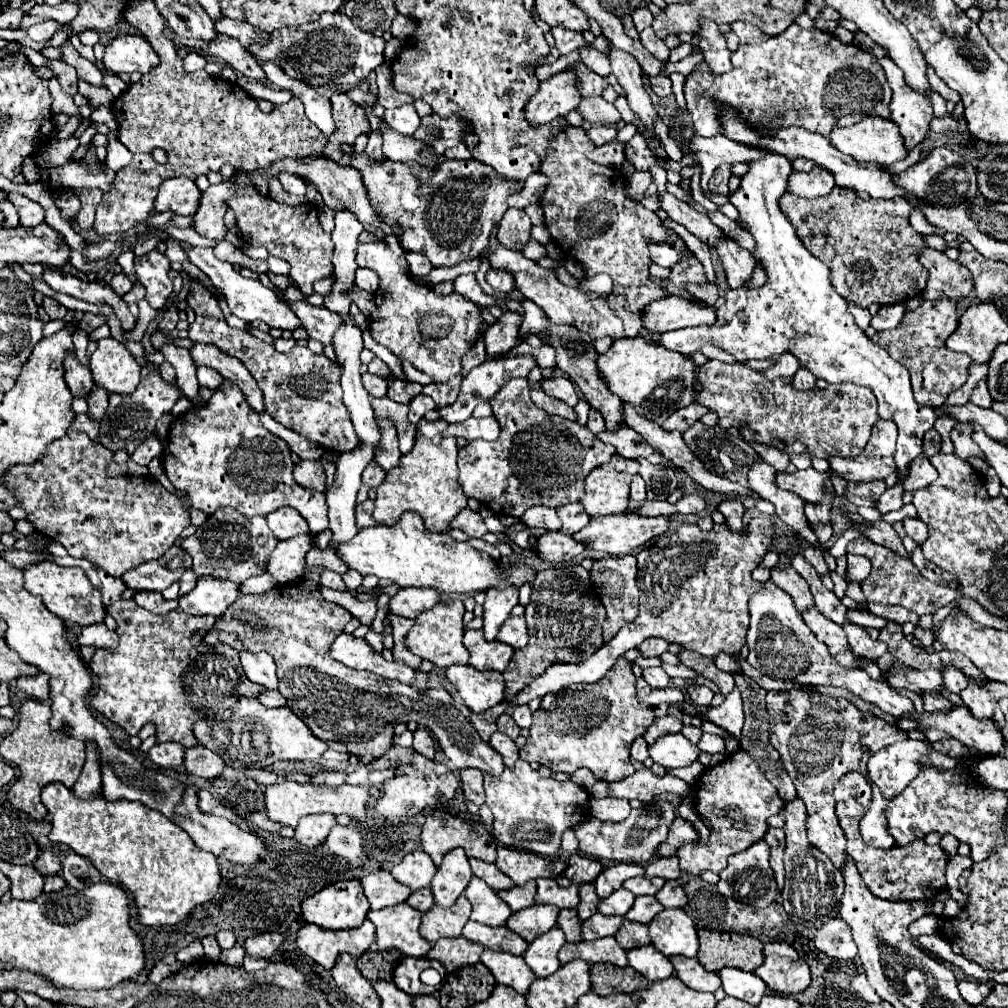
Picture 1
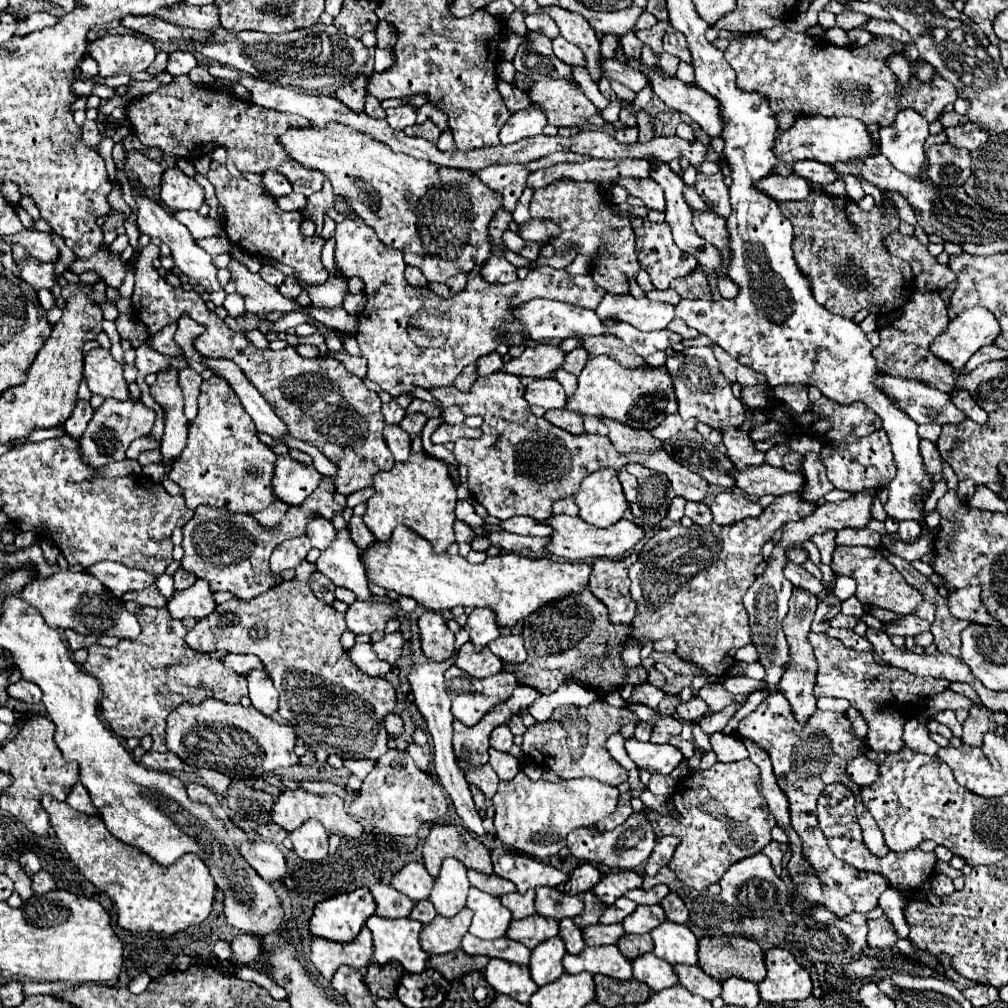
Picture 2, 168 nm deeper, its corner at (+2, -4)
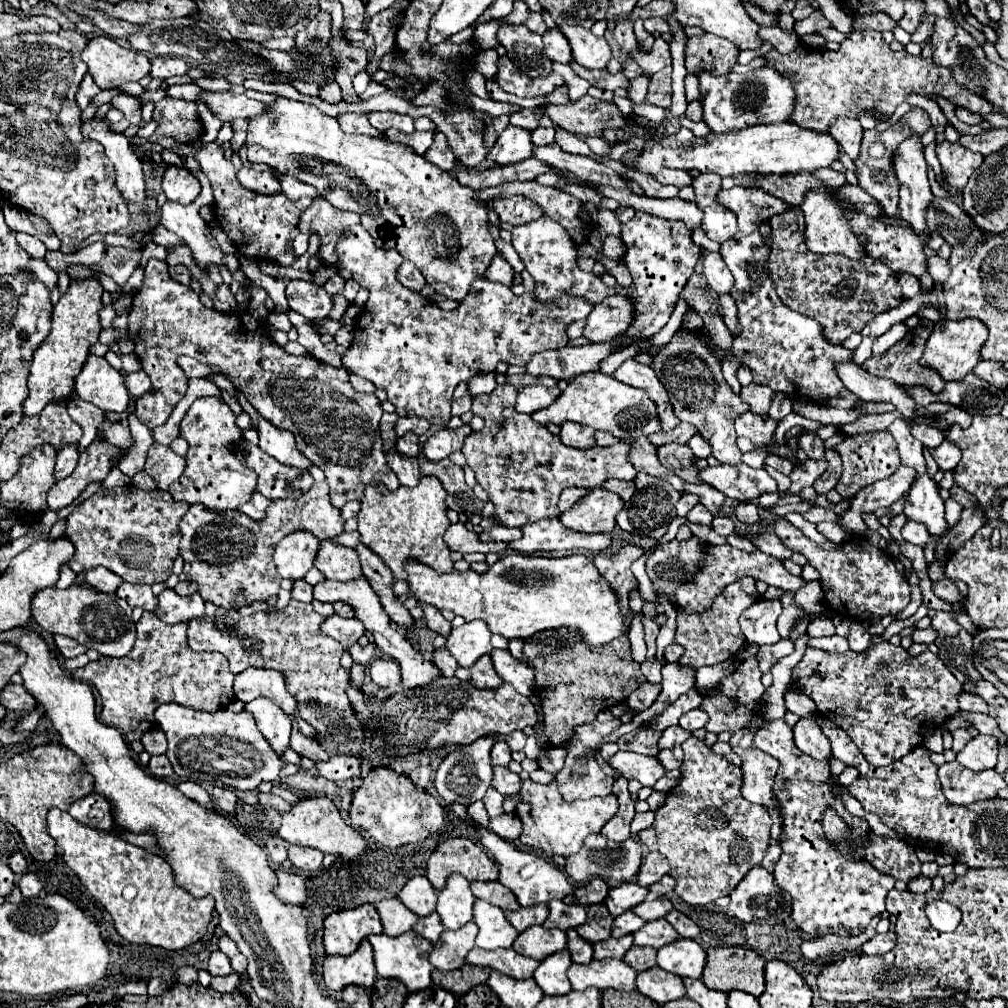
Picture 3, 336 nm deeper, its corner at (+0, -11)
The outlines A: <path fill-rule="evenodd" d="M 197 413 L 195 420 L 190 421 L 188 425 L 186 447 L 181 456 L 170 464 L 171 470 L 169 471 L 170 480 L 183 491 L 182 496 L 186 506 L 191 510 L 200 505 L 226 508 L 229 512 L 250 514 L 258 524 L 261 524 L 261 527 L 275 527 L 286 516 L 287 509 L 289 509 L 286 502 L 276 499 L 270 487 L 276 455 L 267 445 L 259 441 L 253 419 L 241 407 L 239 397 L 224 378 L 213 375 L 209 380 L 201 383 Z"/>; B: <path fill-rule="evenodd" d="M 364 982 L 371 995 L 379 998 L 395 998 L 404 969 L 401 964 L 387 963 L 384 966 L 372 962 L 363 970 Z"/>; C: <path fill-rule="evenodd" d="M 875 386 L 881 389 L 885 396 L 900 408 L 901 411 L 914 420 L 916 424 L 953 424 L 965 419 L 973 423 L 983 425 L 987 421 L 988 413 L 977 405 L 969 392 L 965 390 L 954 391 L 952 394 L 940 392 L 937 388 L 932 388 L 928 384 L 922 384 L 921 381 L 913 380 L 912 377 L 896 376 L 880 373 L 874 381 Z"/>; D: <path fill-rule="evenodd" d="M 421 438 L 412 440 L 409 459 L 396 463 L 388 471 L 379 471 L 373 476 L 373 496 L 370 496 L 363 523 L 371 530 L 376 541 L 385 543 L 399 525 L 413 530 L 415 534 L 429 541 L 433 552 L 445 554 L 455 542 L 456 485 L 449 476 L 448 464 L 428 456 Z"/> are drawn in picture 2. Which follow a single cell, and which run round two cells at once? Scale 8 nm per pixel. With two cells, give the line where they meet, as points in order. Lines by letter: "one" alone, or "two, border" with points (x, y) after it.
A: two, border (275, 499), (265, 507), (250, 514)
B: one
C: two, border (950, 394), (949, 401), (966, 418)
D: one

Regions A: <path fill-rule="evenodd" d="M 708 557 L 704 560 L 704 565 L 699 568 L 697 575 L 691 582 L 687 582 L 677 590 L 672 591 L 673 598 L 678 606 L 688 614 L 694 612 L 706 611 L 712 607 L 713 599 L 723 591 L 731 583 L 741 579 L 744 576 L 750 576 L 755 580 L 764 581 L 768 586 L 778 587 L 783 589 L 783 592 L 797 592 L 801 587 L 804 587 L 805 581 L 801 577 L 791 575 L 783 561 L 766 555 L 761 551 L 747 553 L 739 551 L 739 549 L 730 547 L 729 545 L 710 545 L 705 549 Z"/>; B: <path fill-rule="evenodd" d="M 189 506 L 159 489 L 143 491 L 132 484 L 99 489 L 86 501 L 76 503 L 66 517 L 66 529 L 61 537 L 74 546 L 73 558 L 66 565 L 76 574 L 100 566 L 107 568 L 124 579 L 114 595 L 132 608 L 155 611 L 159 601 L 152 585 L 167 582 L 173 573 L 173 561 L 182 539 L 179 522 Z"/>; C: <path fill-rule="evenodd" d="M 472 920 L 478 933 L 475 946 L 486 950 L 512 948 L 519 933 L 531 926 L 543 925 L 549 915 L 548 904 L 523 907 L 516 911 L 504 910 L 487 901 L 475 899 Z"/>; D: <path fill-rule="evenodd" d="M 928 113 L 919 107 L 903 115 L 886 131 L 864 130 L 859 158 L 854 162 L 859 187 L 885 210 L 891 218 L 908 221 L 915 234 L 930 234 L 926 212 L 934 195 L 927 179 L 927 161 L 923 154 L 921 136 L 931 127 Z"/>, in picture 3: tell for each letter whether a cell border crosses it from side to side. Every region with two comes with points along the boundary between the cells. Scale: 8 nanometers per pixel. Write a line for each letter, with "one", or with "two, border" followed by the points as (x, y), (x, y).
A: one
B: two, border (124, 582), (145, 583), (151, 586)
C: two, border (504, 910), (503, 914), (506, 920), (519, 932)
D: two, border (920, 136), (912, 134), (906, 137), (891, 158), (899, 186), (897, 216)

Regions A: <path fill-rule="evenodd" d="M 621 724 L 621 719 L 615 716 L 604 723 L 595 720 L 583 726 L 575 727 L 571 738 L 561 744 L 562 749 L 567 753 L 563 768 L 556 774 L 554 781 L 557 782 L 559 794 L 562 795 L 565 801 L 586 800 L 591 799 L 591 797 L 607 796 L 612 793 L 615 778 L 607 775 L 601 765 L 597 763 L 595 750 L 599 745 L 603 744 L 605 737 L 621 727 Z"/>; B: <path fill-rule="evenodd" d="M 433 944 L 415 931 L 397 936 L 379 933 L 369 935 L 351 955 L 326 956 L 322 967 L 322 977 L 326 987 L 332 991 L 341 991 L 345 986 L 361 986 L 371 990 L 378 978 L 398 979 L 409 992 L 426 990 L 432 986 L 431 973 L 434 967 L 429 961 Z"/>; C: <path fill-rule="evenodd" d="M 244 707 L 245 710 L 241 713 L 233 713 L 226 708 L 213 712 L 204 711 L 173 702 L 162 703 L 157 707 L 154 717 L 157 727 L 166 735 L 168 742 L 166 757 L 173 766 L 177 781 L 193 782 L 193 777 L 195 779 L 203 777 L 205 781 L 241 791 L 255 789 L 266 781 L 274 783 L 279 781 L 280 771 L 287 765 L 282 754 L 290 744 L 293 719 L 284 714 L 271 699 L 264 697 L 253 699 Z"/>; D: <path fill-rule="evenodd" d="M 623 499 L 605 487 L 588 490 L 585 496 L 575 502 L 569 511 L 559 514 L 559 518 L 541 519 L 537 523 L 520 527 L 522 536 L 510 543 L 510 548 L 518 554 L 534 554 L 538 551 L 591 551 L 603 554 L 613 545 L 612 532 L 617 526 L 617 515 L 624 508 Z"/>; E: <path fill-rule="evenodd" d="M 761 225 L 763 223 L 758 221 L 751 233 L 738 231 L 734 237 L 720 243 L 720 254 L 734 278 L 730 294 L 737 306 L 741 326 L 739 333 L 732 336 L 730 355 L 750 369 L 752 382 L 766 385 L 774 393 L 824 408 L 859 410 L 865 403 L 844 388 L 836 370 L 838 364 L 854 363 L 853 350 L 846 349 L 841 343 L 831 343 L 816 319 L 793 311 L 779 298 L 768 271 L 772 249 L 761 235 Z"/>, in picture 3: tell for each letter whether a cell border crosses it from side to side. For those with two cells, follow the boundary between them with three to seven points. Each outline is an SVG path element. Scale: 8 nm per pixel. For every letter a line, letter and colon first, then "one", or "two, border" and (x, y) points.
A: one
B: two, border (368, 938), (367, 940), (373, 950), (374, 965), (378, 977)
C: two, border (245, 710), (252, 714), (258, 731), (270, 746), (281, 755)
D: two, border (558, 519), (572, 530), (592, 533), (609, 532), (611, 534)
E: one

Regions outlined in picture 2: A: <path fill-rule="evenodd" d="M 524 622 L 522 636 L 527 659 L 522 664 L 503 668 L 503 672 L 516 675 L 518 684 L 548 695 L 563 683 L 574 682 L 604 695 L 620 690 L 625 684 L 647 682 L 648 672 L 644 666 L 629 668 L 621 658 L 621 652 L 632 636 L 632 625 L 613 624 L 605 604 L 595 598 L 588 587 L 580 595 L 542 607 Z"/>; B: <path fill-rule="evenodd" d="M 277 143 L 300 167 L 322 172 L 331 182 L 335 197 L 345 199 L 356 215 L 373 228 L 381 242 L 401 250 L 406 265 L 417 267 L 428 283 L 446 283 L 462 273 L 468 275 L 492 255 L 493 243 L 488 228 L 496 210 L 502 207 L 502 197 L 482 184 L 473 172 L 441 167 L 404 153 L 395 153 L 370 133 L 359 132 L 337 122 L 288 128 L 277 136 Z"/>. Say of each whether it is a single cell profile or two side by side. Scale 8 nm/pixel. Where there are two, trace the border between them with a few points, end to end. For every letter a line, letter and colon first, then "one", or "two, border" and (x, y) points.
A: one
B: one

